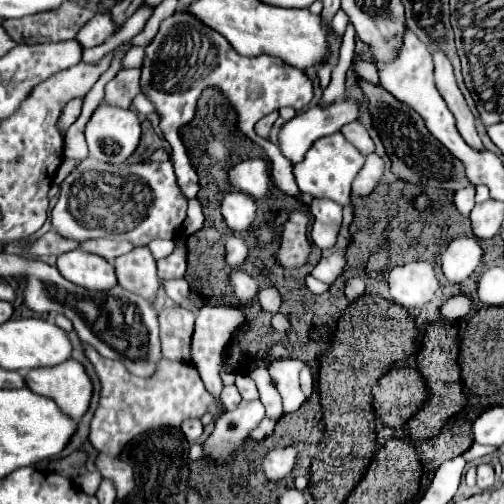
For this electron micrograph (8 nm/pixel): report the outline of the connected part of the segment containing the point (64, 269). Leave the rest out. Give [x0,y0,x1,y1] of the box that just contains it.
[58,248,118,290]

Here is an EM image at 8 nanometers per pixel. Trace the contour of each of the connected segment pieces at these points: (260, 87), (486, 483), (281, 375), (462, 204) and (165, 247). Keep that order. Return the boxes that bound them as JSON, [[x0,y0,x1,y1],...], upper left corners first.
[[140,10,312,198],[478,464,494,490],[268,358,306,414],[454,186,475,216],[148,238,174,260]]

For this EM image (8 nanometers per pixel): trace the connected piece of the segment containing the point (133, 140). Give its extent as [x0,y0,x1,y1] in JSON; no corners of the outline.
[84,104,140,166]

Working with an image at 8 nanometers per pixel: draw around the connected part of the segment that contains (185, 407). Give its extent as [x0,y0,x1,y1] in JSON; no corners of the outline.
[84,344,218,498]

